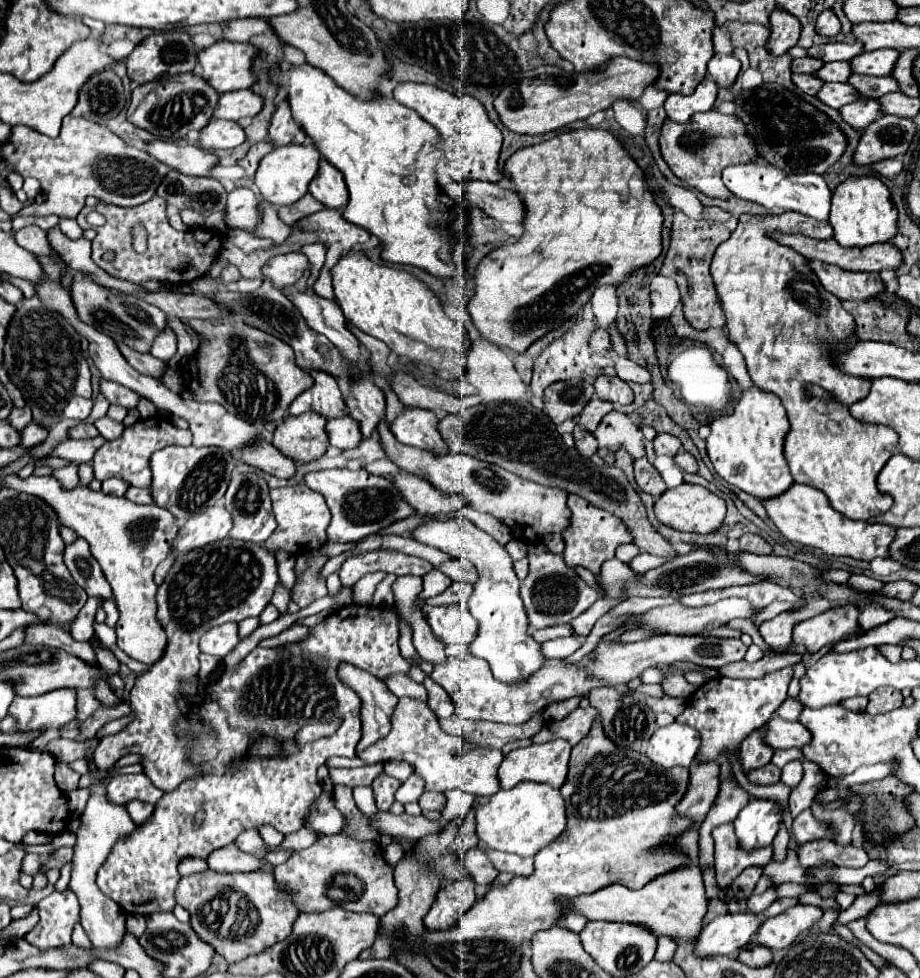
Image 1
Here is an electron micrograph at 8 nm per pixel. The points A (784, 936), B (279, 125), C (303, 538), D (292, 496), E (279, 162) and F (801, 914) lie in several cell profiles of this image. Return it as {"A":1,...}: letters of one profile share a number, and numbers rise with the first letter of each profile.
{"A":1,"B":2,"C":3,"D":3,"E":4,"F":1}

